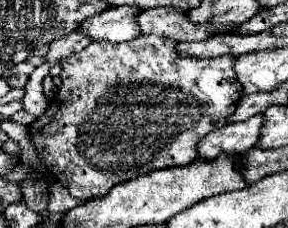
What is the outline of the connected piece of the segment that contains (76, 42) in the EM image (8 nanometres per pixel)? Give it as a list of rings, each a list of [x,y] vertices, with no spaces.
[[[74,31],[74,33],[70,33],[70,35],[66,35],[66,37],[58,39],[58,41],[52,41],[46,59],[66,59],[66,57],[70,57],[72,53],[82,51],[88,43],[92,43],[90,37],[86,37],[86,35],[80,33],[80,31]]]

